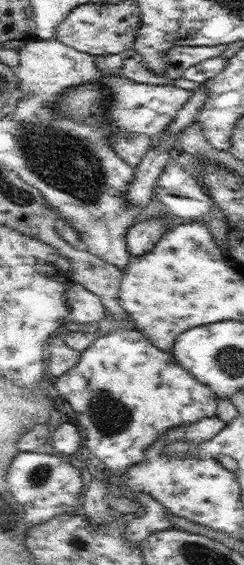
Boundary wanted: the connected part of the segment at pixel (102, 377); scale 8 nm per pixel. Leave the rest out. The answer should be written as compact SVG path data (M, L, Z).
M126 329L105 334L93 341L80 360L66 375L56 380L56 391L64 397L80 415L80 427L86 434L86 445L119 477L128 468L141 464L148 450L172 428L189 426L206 417L218 415L219 394L186 369L170 351L154 345L154 340L142 330Z

